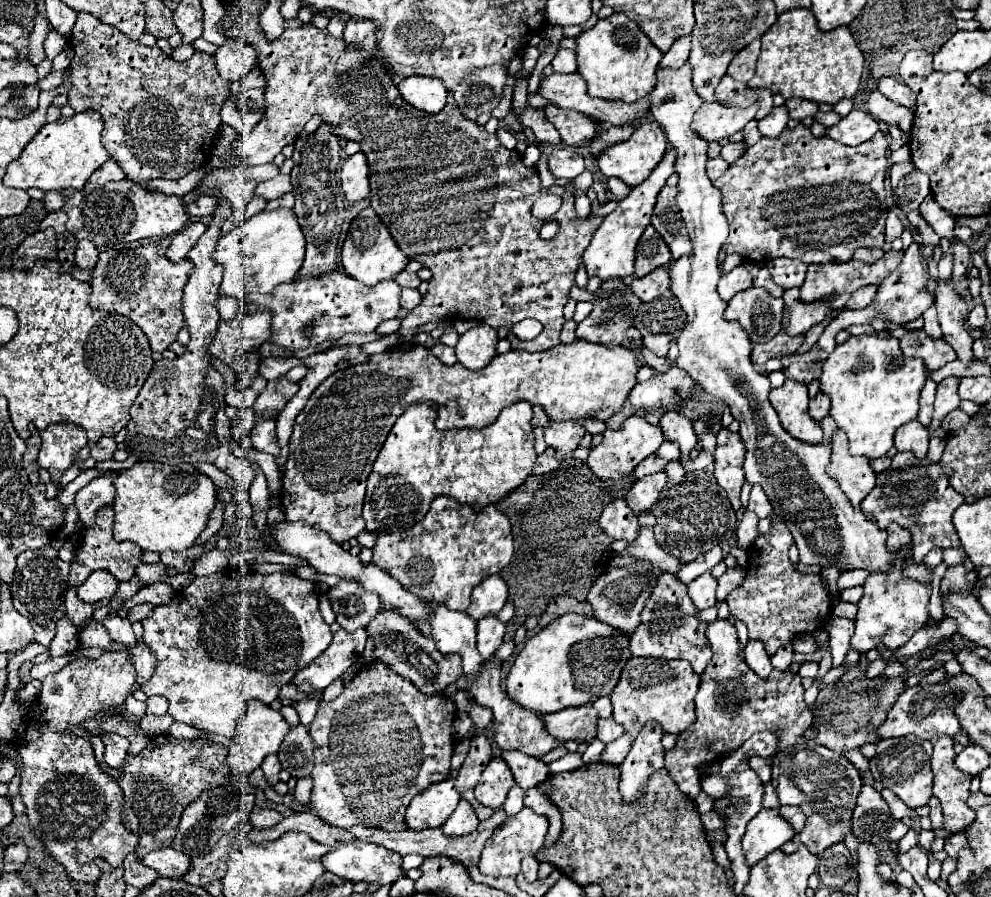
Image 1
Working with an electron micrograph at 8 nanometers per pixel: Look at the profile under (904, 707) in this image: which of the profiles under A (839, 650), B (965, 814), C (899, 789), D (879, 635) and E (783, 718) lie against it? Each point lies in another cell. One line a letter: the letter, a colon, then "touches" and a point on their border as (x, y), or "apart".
A: apart
B: touches (941, 734)
C: touches (893, 738)
D: apart
E: apart

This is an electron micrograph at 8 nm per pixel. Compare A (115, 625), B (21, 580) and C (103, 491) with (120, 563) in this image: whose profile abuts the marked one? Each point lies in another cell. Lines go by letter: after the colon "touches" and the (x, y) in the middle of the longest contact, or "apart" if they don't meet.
A: apart
B: touches (68, 575)
C: touches (96, 515)

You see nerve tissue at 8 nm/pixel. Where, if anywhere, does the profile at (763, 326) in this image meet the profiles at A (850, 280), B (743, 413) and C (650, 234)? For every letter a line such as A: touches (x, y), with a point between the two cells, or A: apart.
A: apart
B: touches (737, 322)
C: apart

